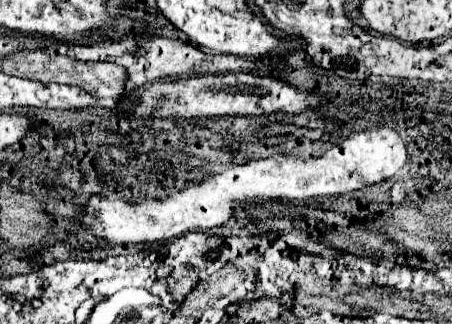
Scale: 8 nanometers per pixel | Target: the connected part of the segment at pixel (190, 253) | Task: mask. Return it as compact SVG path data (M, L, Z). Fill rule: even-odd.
M189 232L187 235L182 234L180 238L173 240L173 243L168 245L170 248L169 255L165 257L166 264L174 267L173 271L167 277L167 282L177 282L185 276L191 276L198 268L197 260L205 255L205 252L216 250L217 245L220 245L220 238L217 236L210 236L200 232ZM187 266L192 266L189 269Z

